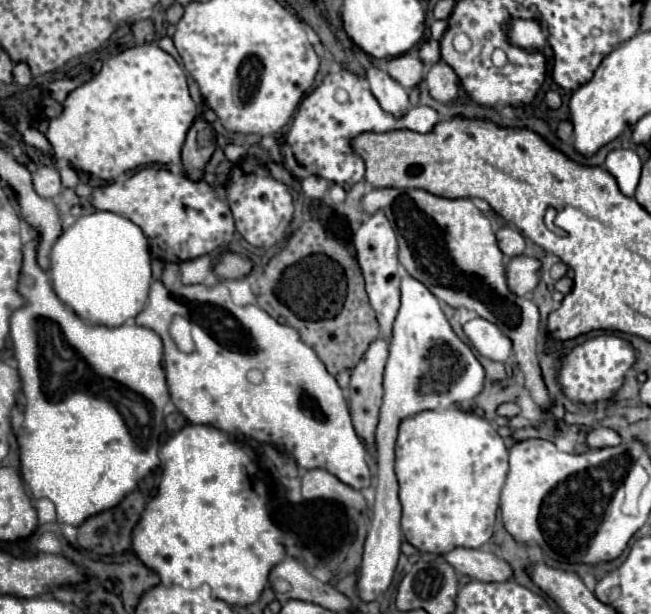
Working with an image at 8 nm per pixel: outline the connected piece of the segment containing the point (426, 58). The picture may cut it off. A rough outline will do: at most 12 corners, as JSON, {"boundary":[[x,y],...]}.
{"boundary":[[434,39],[420,45],[418,55],[426,67],[440,61],[440,45]]}

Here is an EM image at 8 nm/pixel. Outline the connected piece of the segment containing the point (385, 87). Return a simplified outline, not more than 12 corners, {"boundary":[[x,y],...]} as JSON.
{"boundary":[[368,69],[370,91],[382,111],[398,119],[410,101],[386,71]]}

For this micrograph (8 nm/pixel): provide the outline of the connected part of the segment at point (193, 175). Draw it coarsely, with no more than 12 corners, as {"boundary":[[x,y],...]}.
{"boundary":[[198,119],[182,149],[184,175],[200,181],[214,149],[212,127]]}

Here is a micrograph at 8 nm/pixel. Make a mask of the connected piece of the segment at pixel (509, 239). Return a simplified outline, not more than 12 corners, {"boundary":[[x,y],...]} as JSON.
{"boundary":[[512,227],[496,231],[500,251],[508,259],[522,255],[524,237]]}

